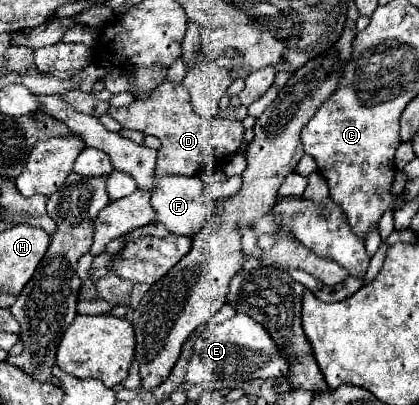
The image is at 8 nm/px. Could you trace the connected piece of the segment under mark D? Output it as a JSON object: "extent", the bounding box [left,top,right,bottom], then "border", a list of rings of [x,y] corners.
{"extent":[109,81,243,176],"border":[[[165,81],[161,83],[149,99],[135,101],[129,107],[111,107],[109,115],[121,123],[122,128],[147,135],[155,135],[161,141],[159,157],[157,157],[155,174],[161,176],[173,175],[197,175],[203,163],[209,163],[213,159],[223,159],[231,153],[235,153],[243,139],[243,123],[237,119],[203,119],[193,113],[189,91],[185,87]]]}

